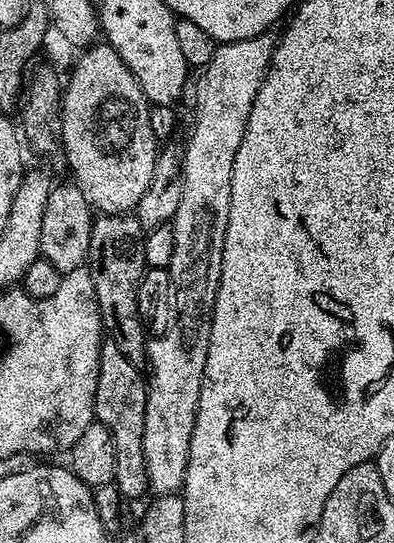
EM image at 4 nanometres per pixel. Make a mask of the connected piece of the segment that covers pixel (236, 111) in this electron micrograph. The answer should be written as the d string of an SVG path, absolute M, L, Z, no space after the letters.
M269 32L250 40L217 45L214 60L202 67L200 79L196 82L196 123L192 126L192 135L184 150L184 183L178 191L178 212L170 223L174 232L174 256L167 272L172 277L174 291L174 324L165 328L163 334L149 337L146 359L148 399L144 455L148 489L156 496L175 494L184 484L190 456L190 436L194 432L202 376L206 372L206 352L210 348L214 300L222 276L222 248L226 240L226 224L230 220L230 180L234 176L234 156L238 152L238 144L242 144L242 132L246 132L250 108L254 108L254 96L258 96L258 88L266 76L277 41L277 35Z

